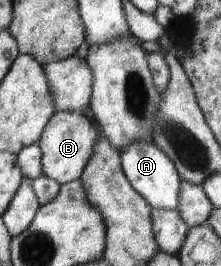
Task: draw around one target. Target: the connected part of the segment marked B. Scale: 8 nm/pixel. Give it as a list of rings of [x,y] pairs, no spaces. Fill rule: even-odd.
[[[54,112],[46,127],[42,130],[37,146],[41,149],[42,176],[57,181],[60,185],[79,180],[82,170],[93,155],[94,142],[97,142],[98,132],[82,112]]]

